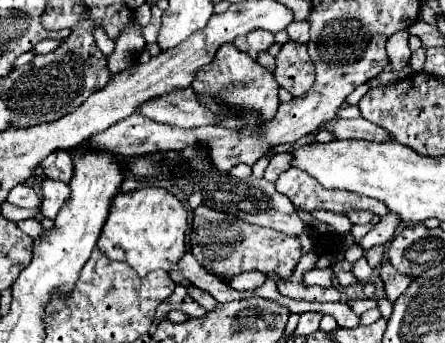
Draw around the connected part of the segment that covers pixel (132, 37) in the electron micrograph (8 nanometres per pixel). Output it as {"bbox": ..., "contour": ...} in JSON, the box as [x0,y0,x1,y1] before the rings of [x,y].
{"bbox":[108,24,146,74],"contour":[[[132,24],[128,26],[116,40],[116,48],[112,52],[112,56],[108,56],[108,68],[112,74],[126,70],[128,66],[136,64],[136,56],[138,50],[144,50],[146,42],[142,36],[142,26],[140,24]]]}

